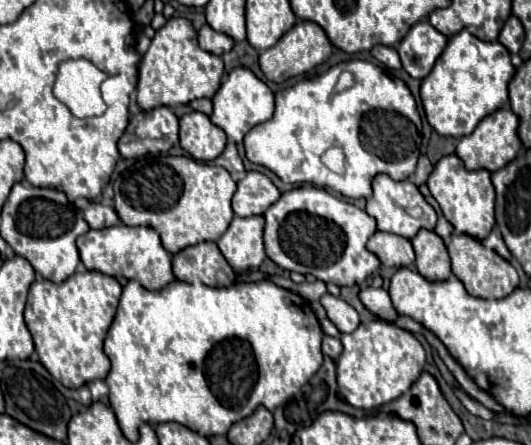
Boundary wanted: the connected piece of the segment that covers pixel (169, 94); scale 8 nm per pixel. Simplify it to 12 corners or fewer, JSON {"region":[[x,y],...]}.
{"region":[[188,19],[156,31],[138,69],[142,111],[212,97],[224,63]]}

